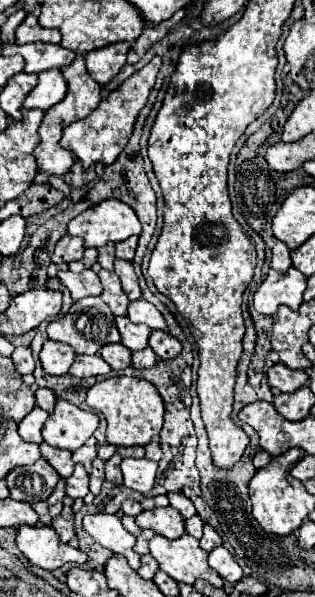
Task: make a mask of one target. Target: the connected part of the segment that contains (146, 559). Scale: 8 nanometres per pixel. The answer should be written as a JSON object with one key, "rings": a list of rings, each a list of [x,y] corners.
{"rings":[[[141,555],[141,567],[137,569],[137,573],[143,577],[143,579],[153,579],[153,575],[159,571],[159,565],[157,561],[151,557],[151,555]]]}

